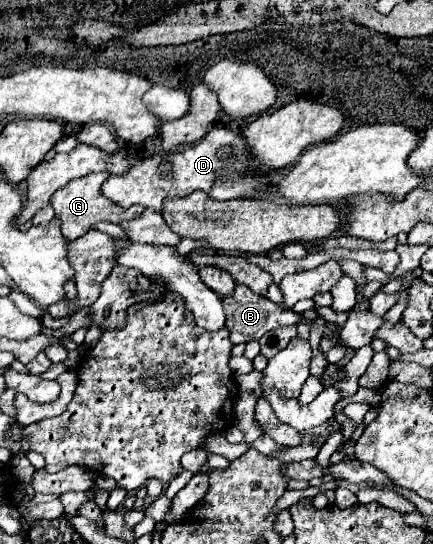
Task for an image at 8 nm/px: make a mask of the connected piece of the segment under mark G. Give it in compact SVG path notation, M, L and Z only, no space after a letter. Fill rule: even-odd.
M95 172L95 174L87 174L83 178L77 178L77 180L71 180L67 184L67 188L61 188L57 190L53 196L51 196L51 206L55 210L55 216L61 220L61 230L63 230L63 236L69 238L69 240L75 240L79 236L83 236L91 224L103 220L103 222L121 222L121 220L133 220L137 218L145 208L141 205L133 205L127 210L117 210L117 204L107 200L103 194L101 194L101 184L109 178L107 172Z

